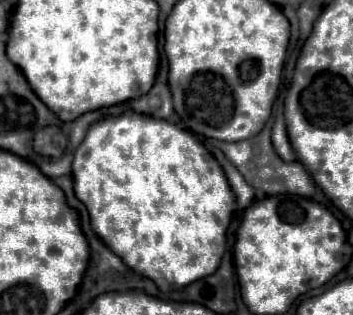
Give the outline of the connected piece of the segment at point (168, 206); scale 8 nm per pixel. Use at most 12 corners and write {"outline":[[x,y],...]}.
{"outline":[[95,122],[91,228],[161,292],[211,276],[235,196],[191,132]]}

